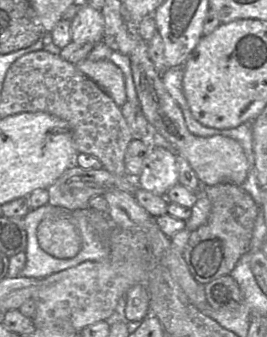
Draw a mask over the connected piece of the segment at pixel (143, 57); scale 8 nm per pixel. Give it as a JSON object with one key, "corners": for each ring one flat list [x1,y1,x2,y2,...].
{"corners":[[139,35,139,41,130,55,133,81,137,97,147,121,172,146,178,156,184,157,203,185,230,183,241,185,247,178,249,164,242,146,233,138,214,135,201,137,190,133,182,112,164,87,161,72,158,72,148,54,147,42]]}

